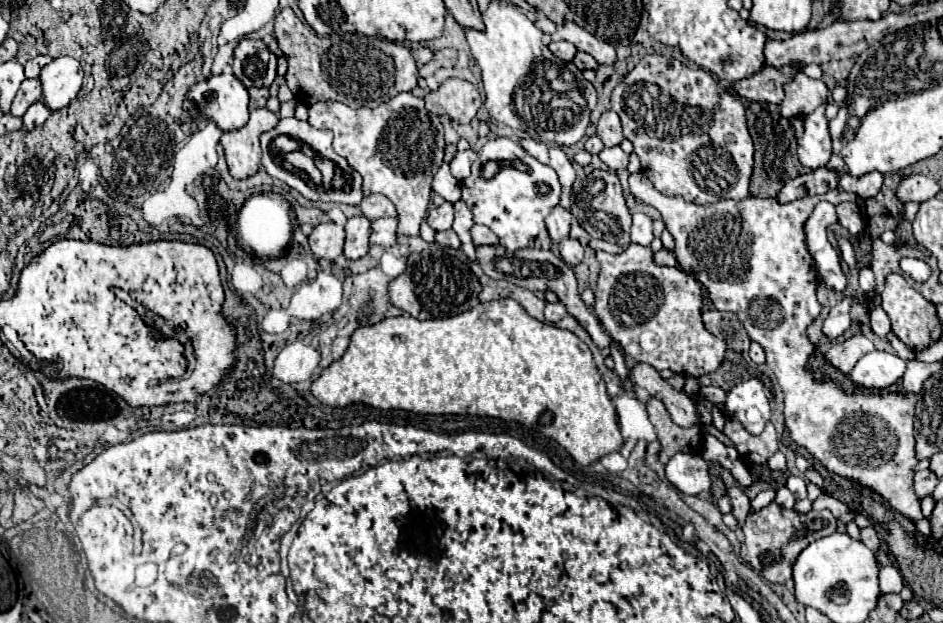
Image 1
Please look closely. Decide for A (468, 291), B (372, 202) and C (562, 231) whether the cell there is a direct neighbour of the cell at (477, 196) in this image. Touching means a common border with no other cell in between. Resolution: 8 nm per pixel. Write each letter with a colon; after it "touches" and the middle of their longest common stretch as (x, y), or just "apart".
A: apart
B: apart
C: touches (548, 214)

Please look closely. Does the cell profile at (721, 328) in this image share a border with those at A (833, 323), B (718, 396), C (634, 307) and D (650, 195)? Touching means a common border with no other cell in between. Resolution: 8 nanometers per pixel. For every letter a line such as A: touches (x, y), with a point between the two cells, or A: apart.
A: apart
B: apart
C: touches (713, 333)
D: touches (738, 319)

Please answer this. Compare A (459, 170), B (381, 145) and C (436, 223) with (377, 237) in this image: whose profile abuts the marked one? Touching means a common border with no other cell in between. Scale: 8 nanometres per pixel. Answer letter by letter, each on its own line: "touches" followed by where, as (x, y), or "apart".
A: apart
B: touches (397, 226)
C: apart

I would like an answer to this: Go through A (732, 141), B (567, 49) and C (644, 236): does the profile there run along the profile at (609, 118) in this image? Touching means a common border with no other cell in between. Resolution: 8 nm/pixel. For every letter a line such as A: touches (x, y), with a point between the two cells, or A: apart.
A: touches (620, 121)
B: apart
C: apart

